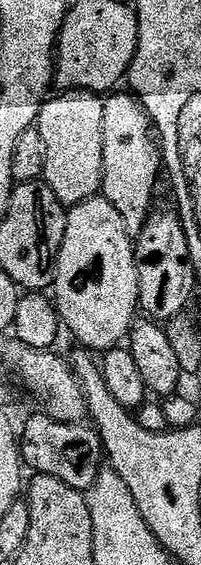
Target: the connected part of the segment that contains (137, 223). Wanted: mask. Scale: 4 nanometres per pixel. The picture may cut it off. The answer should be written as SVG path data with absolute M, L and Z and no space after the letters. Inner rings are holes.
M113 94L103 110L103 199L113 208L130 233L137 234L150 219L149 207L157 192L157 175L163 172L163 153L153 121L132 95Z

